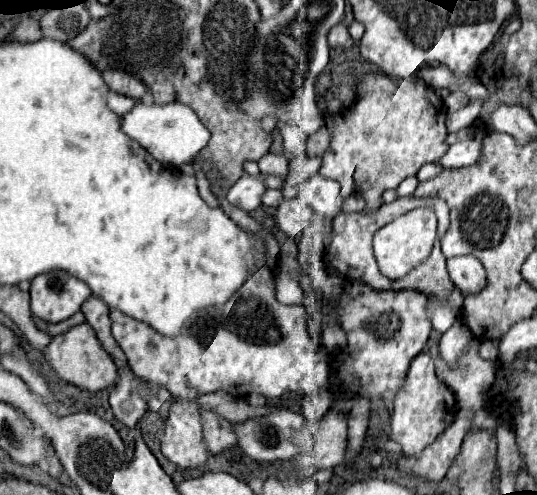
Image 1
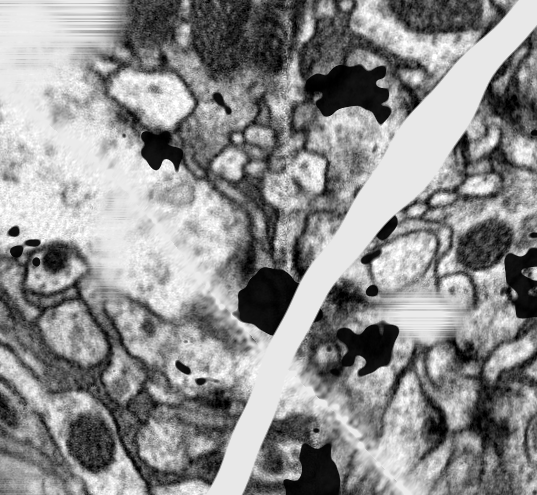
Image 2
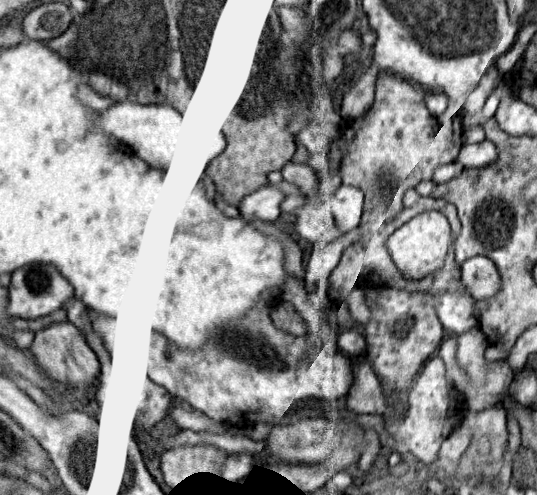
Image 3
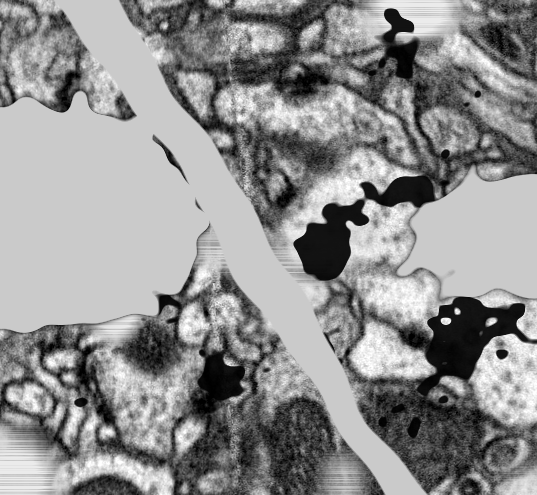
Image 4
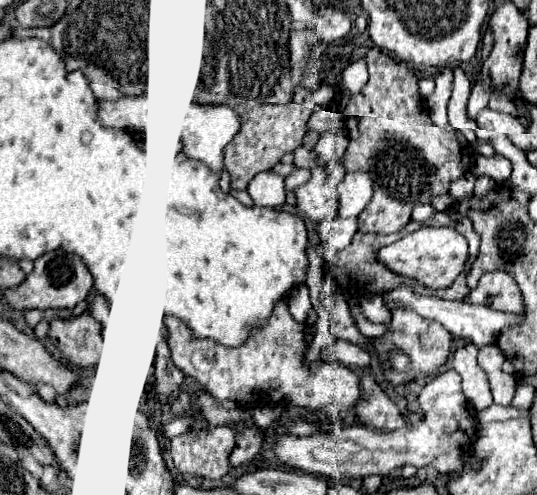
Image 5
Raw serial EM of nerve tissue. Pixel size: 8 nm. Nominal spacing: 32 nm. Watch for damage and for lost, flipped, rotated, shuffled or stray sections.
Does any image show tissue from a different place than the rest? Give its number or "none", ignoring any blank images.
none

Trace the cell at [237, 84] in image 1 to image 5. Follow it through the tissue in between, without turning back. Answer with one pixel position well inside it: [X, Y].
[209, 29]

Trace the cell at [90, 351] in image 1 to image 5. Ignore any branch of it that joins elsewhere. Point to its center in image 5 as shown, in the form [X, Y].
[80, 340]

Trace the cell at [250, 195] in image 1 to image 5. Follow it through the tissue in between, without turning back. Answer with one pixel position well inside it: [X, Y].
[268, 189]

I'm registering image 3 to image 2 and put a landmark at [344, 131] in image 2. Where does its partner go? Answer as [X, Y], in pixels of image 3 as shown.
[378, 164]

